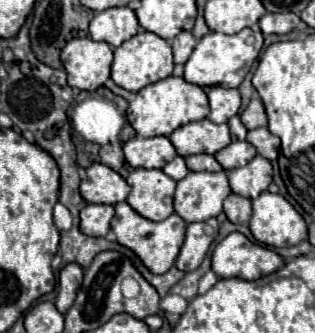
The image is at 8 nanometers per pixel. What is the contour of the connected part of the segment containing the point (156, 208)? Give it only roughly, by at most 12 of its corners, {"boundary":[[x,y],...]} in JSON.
{"boundary":[[131,170],[127,204],[161,222],[175,212],[177,182],[163,170]]}

